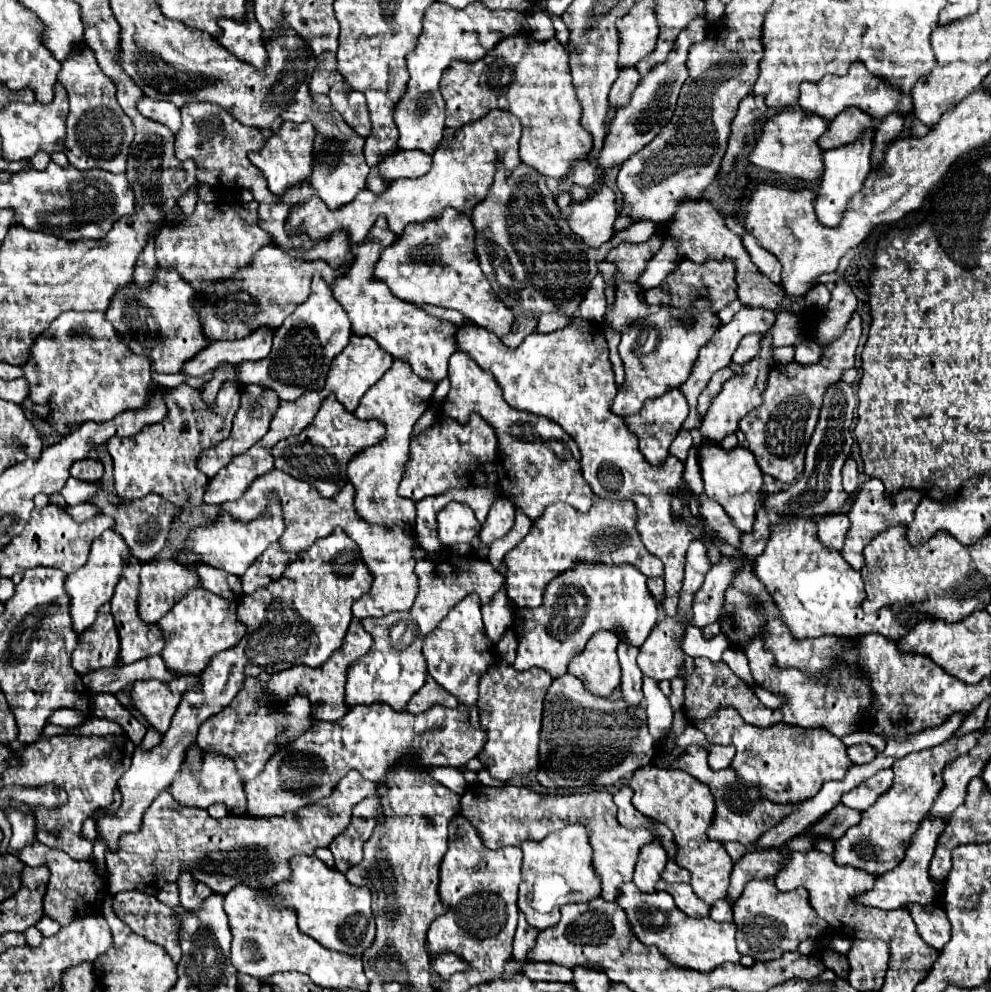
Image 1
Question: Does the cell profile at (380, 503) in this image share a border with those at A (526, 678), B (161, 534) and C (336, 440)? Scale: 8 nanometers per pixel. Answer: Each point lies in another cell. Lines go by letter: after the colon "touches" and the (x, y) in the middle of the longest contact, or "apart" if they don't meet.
A: apart
B: apart
C: touches (368, 447)

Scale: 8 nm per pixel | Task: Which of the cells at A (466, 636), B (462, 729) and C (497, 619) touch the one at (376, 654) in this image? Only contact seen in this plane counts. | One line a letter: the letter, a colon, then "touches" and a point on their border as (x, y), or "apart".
A: touches (441, 621)
B: touches (381, 703)
C: touches (493, 595)

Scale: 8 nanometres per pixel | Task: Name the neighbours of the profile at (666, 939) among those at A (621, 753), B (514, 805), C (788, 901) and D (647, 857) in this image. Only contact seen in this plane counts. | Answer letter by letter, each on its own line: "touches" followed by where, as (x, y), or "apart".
A: apart
B: touches (619, 888)
C: touches (734, 938)
D: touches (641, 889)

